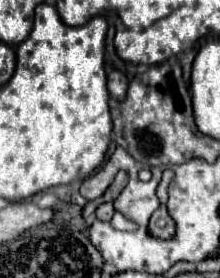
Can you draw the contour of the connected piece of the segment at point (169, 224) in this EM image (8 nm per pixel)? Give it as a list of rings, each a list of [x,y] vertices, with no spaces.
[[[161,206],[159,210],[153,212],[147,230],[149,230],[149,234],[153,238],[159,238],[159,240],[169,240],[169,238],[175,236],[175,222],[169,216],[169,212],[167,212],[165,206]]]

